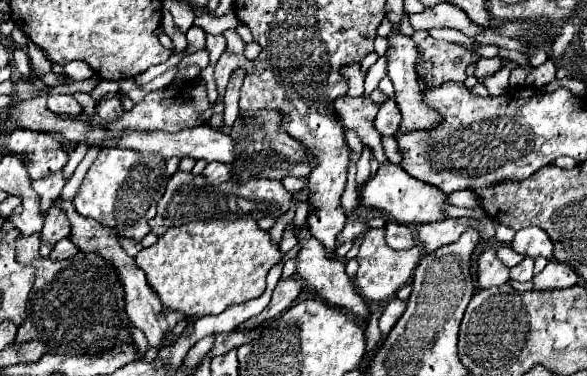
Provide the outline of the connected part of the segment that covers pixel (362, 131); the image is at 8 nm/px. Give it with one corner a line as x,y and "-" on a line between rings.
371,96
337,98
337,114
341,114
343,126
355,130
357,136
361,138
361,142
371,146
373,156
379,162
387,162
387,156
385,156
383,146
381,146
381,134
377,130
373,130
373,118
377,116
381,106
383,104
373,102

